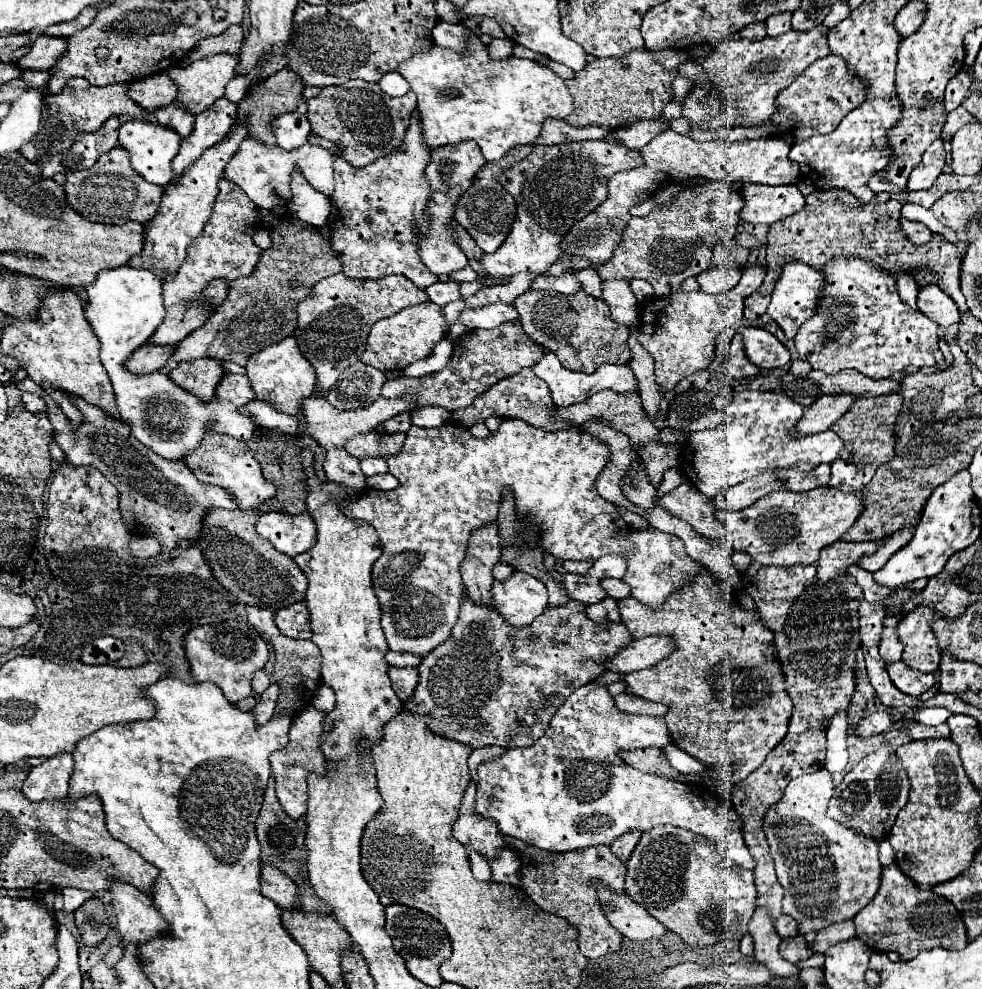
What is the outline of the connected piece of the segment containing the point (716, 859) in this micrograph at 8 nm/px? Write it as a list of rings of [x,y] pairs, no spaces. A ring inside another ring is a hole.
[[[676,826],[652,828],[642,834],[626,868],[626,894],[688,946],[740,940],[748,932],[756,900],[754,876],[722,858],[704,836]]]

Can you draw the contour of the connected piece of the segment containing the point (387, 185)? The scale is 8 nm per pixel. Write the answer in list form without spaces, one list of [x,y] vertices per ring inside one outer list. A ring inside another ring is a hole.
[[[414,110],[402,144],[388,156],[364,168],[356,168],[340,156],[334,160],[336,190],[330,198],[332,212],[328,216],[328,228],[334,252],[342,258],[342,264],[348,264],[348,272],[344,272],[348,278],[380,280],[390,274],[402,274],[418,284],[418,288],[438,282],[438,276],[416,254],[422,234],[428,234],[432,226],[430,216],[426,216],[432,192],[426,166],[430,164],[432,150],[422,134],[422,120],[418,110]]]

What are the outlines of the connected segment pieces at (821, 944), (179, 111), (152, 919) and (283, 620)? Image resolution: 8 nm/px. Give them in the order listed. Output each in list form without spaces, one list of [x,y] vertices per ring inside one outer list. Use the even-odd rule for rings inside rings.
[[[844,920],[838,924],[832,924],[824,930],[820,930],[816,934],[816,940],[812,944],[808,944],[808,948],[812,952],[826,952],[830,946],[842,942],[842,940],[850,940],[854,938],[854,922],[852,920]]]
[[[176,102],[164,106],[164,108],[158,108],[154,112],[158,124],[166,126],[166,128],[172,128],[180,138],[188,138],[192,134],[192,128],[194,128],[194,116],[190,112],[186,112],[184,108],[180,108]]]
[[[114,878],[110,880],[108,890],[112,894],[112,908],[124,942],[142,944],[142,940],[150,940],[154,932],[162,932],[162,928],[166,928],[162,918],[154,916],[154,908],[150,908],[146,894],[132,884]]]
[[[304,602],[298,604],[290,604],[286,608],[282,608],[276,616],[274,622],[278,626],[278,630],[288,636],[288,638],[296,638],[296,640],[310,640],[312,630],[310,630],[310,618],[308,618],[308,608]]]

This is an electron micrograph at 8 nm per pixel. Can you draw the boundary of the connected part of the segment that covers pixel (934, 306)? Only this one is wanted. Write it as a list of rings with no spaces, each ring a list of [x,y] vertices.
[[[936,284],[918,288],[918,310],[932,316],[932,320],[936,320],[942,328],[948,328],[960,320],[954,300],[950,300],[950,296],[946,296],[946,292]]]

